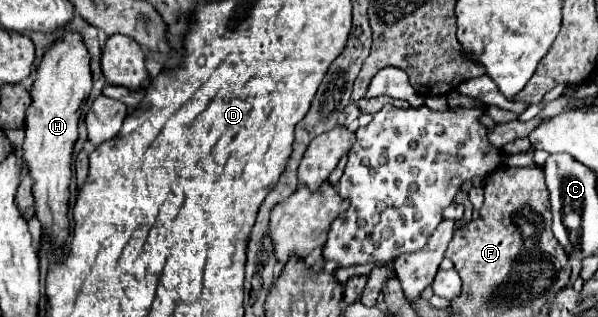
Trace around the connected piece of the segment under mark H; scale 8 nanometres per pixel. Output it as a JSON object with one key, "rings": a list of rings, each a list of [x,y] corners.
{"rings":[[[64,32],[50,44],[42,56],[34,84],[30,88],[32,104],[26,110],[26,136],[24,136],[24,162],[28,174],[34,178],[36,218],[42,222],[44,232],[62,246],[68,238],[68,186],[72,174],[72,150],[78,138],[80,108],[84,106],[92,88],[90,54],[78,32]]]}

